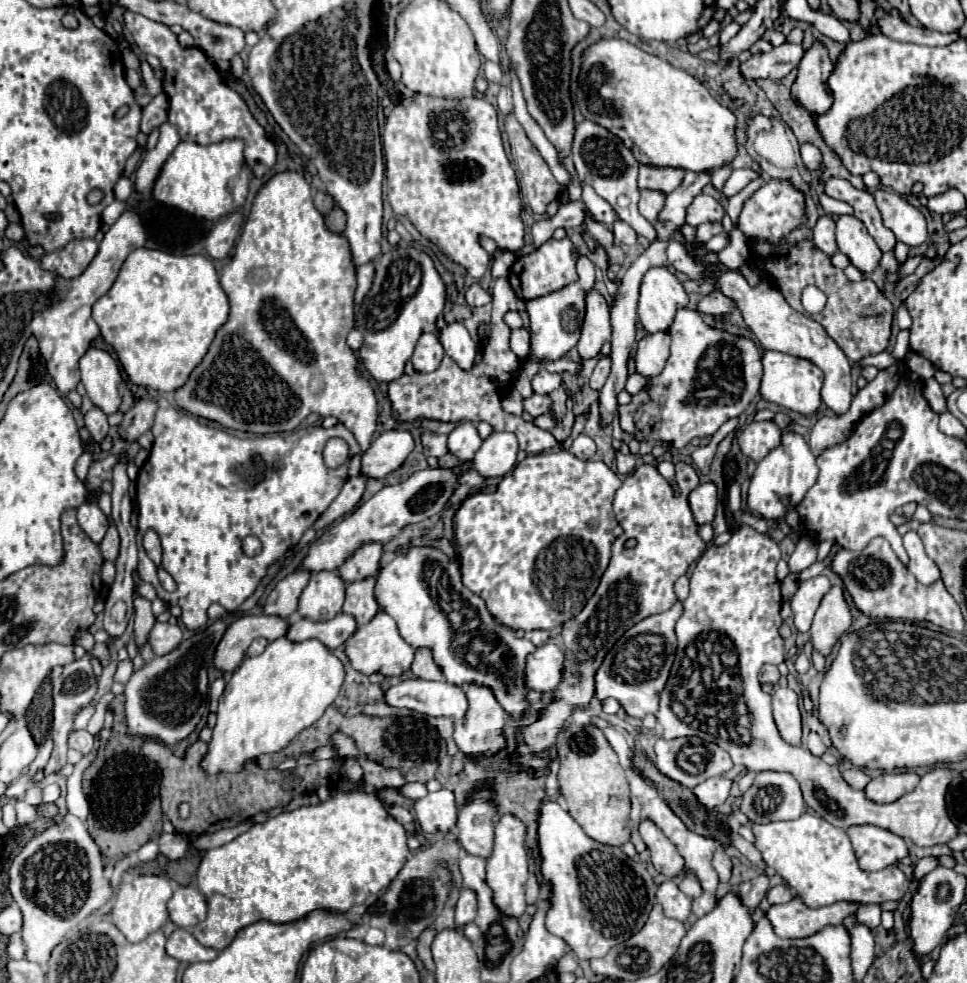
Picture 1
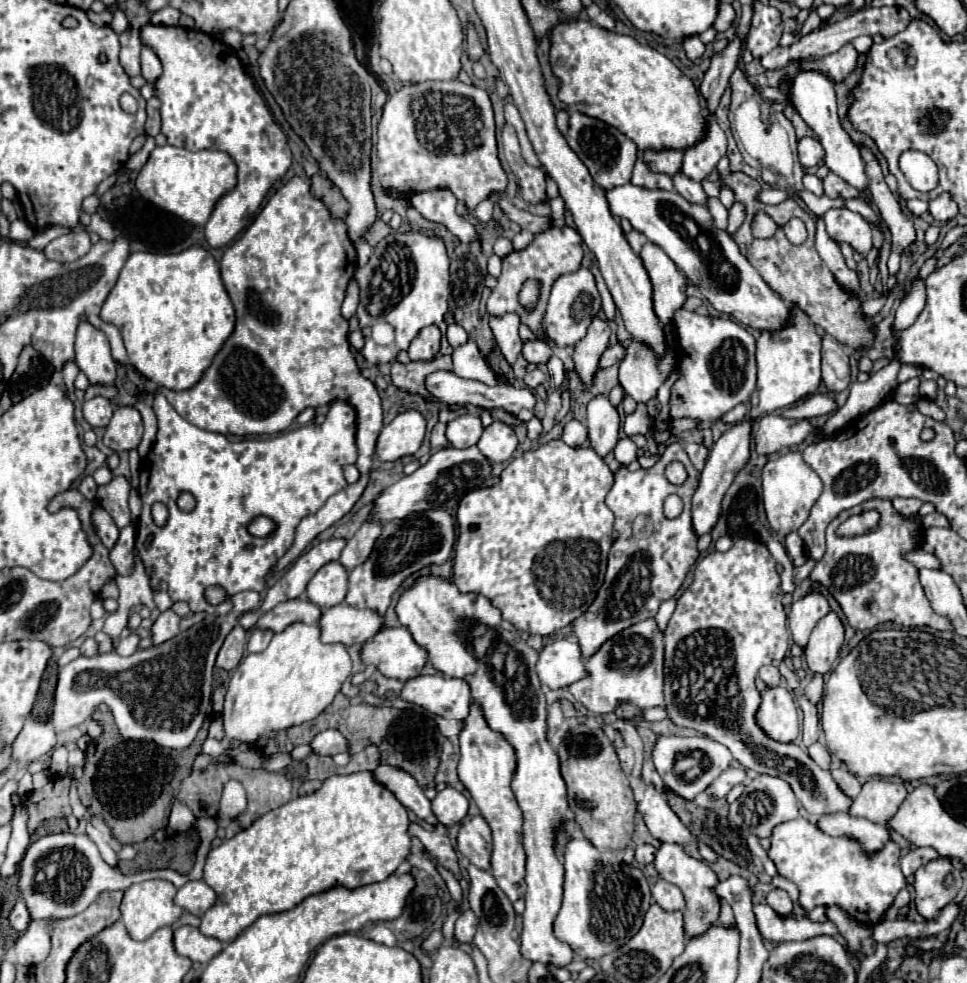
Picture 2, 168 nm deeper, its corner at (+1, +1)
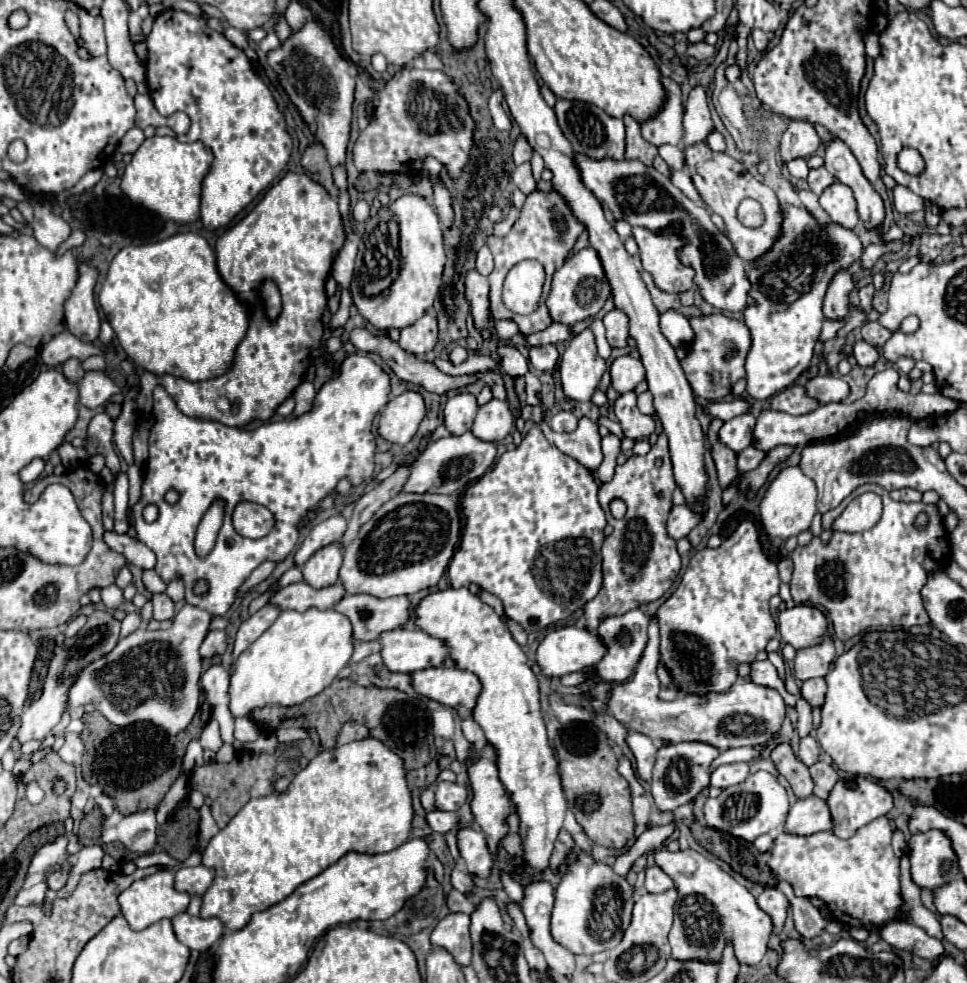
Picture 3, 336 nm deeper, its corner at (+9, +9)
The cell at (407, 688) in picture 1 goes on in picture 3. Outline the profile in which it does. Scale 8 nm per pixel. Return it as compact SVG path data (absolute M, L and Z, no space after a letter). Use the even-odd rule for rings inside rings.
M434 667L418 671L412 675L412 685L416 693L456 709L462 719L472 717L476 699L482 691L480 679L474 673L458 667Z

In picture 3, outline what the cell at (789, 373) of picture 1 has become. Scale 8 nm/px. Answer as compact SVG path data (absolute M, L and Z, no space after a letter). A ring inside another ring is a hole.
M796 205L780 207L782 235L758 263L746 263L746 275L752 285L750 297L754 299L744 311L744 323L752 335L752 347L746 359L746 391L758 401L784 391L810 367L814 345L824 323L822 301L830 279L840 269L848 269L858 261L862 253L862 243L852 229L836 223L824 229L806 209Z

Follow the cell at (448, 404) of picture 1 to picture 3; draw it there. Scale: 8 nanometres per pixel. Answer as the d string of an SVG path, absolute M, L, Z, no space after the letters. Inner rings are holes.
M506 319L504 321L496 321L496 335L498 335L500 341L508 341L518 333L520 333L520 329L518 329L518 325L514 321L506 321Z

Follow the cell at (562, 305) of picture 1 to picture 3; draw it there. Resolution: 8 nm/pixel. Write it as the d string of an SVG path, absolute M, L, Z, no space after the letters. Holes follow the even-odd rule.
M586 247L578 253L574 253L572 257L566 259L566 263L554 273L552 279L552 293L546 301L552 321L556 323L564 323L564 325L574 325L586 317L594 317L606 303L606 299L610 297L610 283L604 275L604 267L602 261L598 257L598 253L592 247Z

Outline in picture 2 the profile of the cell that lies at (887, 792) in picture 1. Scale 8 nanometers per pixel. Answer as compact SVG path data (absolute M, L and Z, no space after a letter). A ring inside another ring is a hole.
M870 779L864 783L860 795L854 799L850 807L850 815L886 825L886 821L896 813L896 809L906 799L906 795L908 791L904 783L886 781L886 779Z

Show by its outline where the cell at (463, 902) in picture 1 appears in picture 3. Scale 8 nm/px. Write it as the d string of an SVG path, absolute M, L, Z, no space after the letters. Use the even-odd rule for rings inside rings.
M450 913L446 915L430 935L432 947L446 949L460 967L470 965L472 941L470 941L470 915Z

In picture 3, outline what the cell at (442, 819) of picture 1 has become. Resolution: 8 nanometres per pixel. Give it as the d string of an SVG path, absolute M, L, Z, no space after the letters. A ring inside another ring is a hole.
M440 781L436 789L436 807L440 811L458 811L468 799L468 789L458 783Z

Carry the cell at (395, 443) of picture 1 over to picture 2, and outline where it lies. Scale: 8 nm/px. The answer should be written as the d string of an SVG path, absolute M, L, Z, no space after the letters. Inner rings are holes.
M418 411L400 413L392 423L384 425L376 441L376 457L380 461L398 461L404 455L414 455L424 439L426 421Z

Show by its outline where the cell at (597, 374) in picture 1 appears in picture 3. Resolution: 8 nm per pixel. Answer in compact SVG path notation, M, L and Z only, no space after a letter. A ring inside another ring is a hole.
M610 311L606 317L604 317L604 325L606 325L606 337L608 337L608 343L612 347L626 347L628 343L628 319L626 319L626 313L624 311Z

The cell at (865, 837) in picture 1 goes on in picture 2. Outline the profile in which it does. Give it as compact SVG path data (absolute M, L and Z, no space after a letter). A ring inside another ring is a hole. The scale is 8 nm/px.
M834 813L834 815L824 815L818 821L818 827L834 837L848 837L856 839L864 851L864 855L874 855L882 851L882 847L892 839L890 831L886 825L854 817L848 813Z

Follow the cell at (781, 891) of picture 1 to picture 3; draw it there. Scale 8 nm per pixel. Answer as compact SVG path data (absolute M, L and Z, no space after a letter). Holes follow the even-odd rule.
M766 887L762 891L762 895L758 897L758 907L762 911L766 911L772 919L772 933L774 935L780 935L782 929L784 929L784 921L786 921L786 913L788 913L788 899L786 895L780 891L780 889L772 889L772 887Z

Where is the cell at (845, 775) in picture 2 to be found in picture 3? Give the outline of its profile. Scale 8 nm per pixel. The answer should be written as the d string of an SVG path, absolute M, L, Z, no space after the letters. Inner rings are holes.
M816 761L814 765L810 765L810 775L814 779L814 795L820 799L826 799L830 789L838 781L836 769L824 761Z

